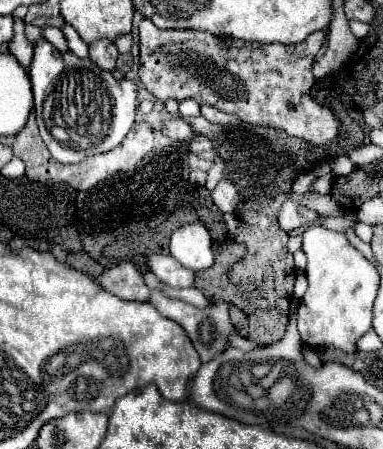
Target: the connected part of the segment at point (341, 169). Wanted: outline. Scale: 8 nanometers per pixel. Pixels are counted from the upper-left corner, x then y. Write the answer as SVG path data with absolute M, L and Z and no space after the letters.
M336 154L332 160L330 160L330 168L336 176L348 176L352 170L354 170L354 164L352 160L348 158L348 154Z

